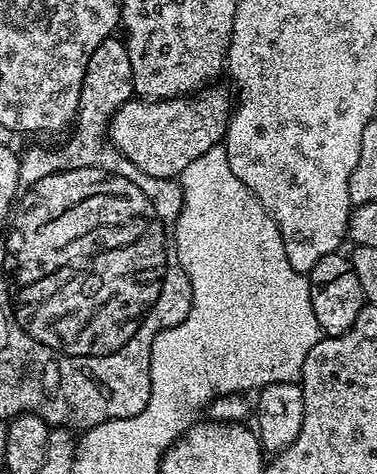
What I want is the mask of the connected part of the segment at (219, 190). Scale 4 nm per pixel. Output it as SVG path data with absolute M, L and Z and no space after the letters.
M218 144L207 150L203 156L196 157L183 168L179 175L179 185L181 188L181 211L177 214L177 220L173 224L173 244L177 248L177 258L181 261L181 267L189 275L189 283L193 289L193 306L189 309L188 316L177 326L172 326L166 330L160 330L151 344L151 364L149 365L149 375L151 376L151 392L147 400L147 408L135 416L127 416L129 422L137 422L137 452L141 454L164 454L178 438L184 435L185 431L193 425L198 417L197 409L208 407L214 398L221 397L222 394L240 394L244 395L245 390L256 392L264 388L267 384L276 382L297 382L301 376L303 360L307 360L307 352L315 348L319 331L317 321L315 320L315 308L309 306L309 283L306 275L295 272L291 268L291 260L287 260L287 252L283 248L283 240L275 220L259 204L259 200L231 172L231 164L227 164L227 152L224 145Z

